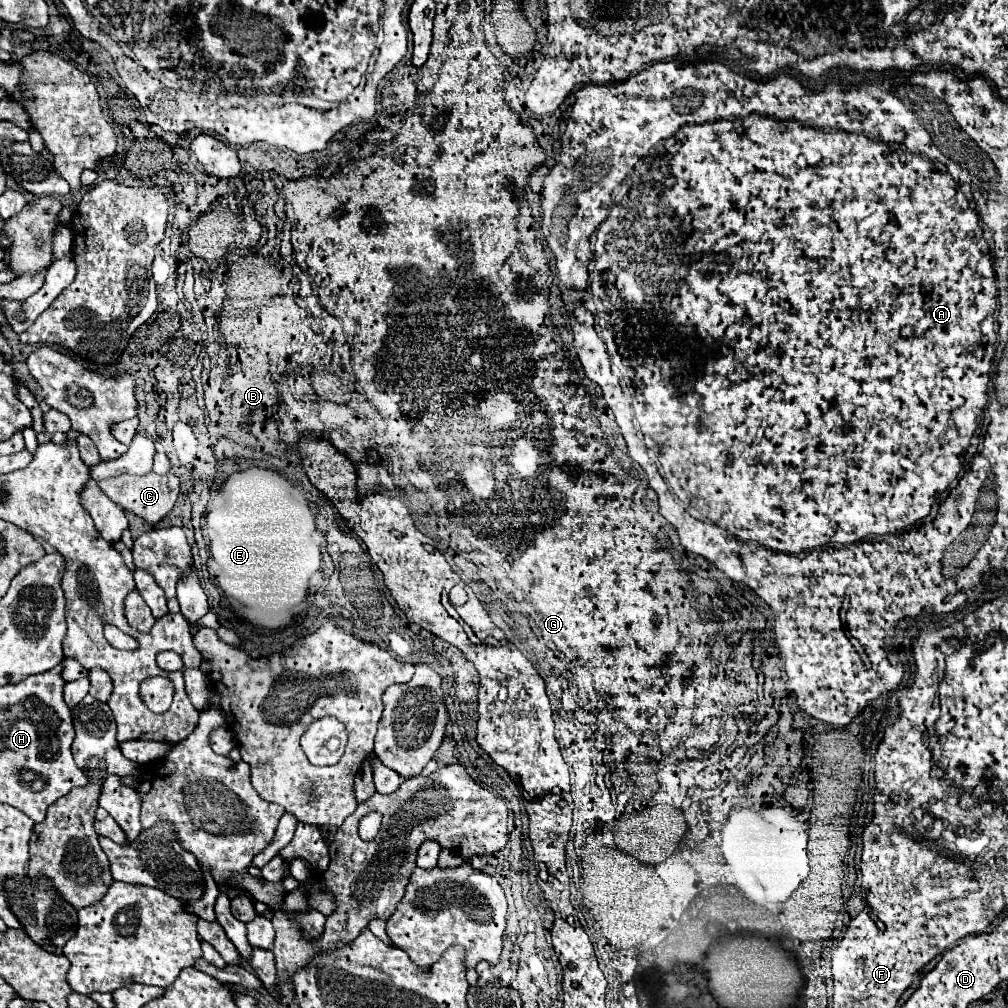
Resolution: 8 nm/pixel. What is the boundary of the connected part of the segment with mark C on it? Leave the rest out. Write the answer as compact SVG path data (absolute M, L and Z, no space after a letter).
M149 472L143 476L121 474L115 478L99 480L97 484L103 490L103 494L107 494L117 506L121 506L125 512L131 512L143 518L147 524L157 524L163 516L167 516L175 506L177 494L179 494L179 478L175 474L165 474L165 476L159 476L155 472Z

